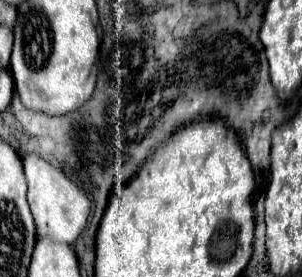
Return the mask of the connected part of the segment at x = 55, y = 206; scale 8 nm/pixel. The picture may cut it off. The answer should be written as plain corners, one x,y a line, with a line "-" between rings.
36,152
24,158
24,174
28,180
28,202
34,214
38,238
50,236
54,240
74,244
74,240
78,238
90,216
88,194
82,188
78,188
60,168
56,168

